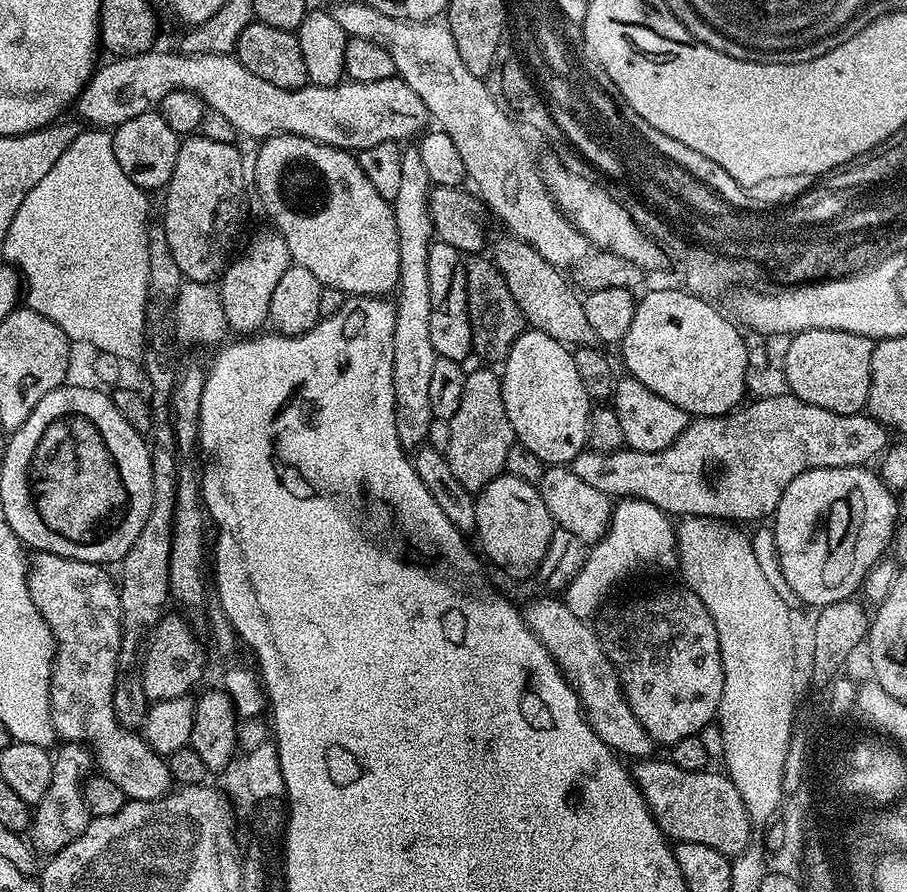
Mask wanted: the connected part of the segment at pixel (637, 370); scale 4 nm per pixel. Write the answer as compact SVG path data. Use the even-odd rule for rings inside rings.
M680 286L656 288L644 297L641 295L636 301L634 322L630 322L630 330L626 330L618 348L624 355L627 375L631 379L642 382L646 390L654 390L654 394L666 398L692 418L727 416L729 412L741 407L745 399L744 379L750 376L741 329L731 319L728 321L712 304L715 303L694 296Z

